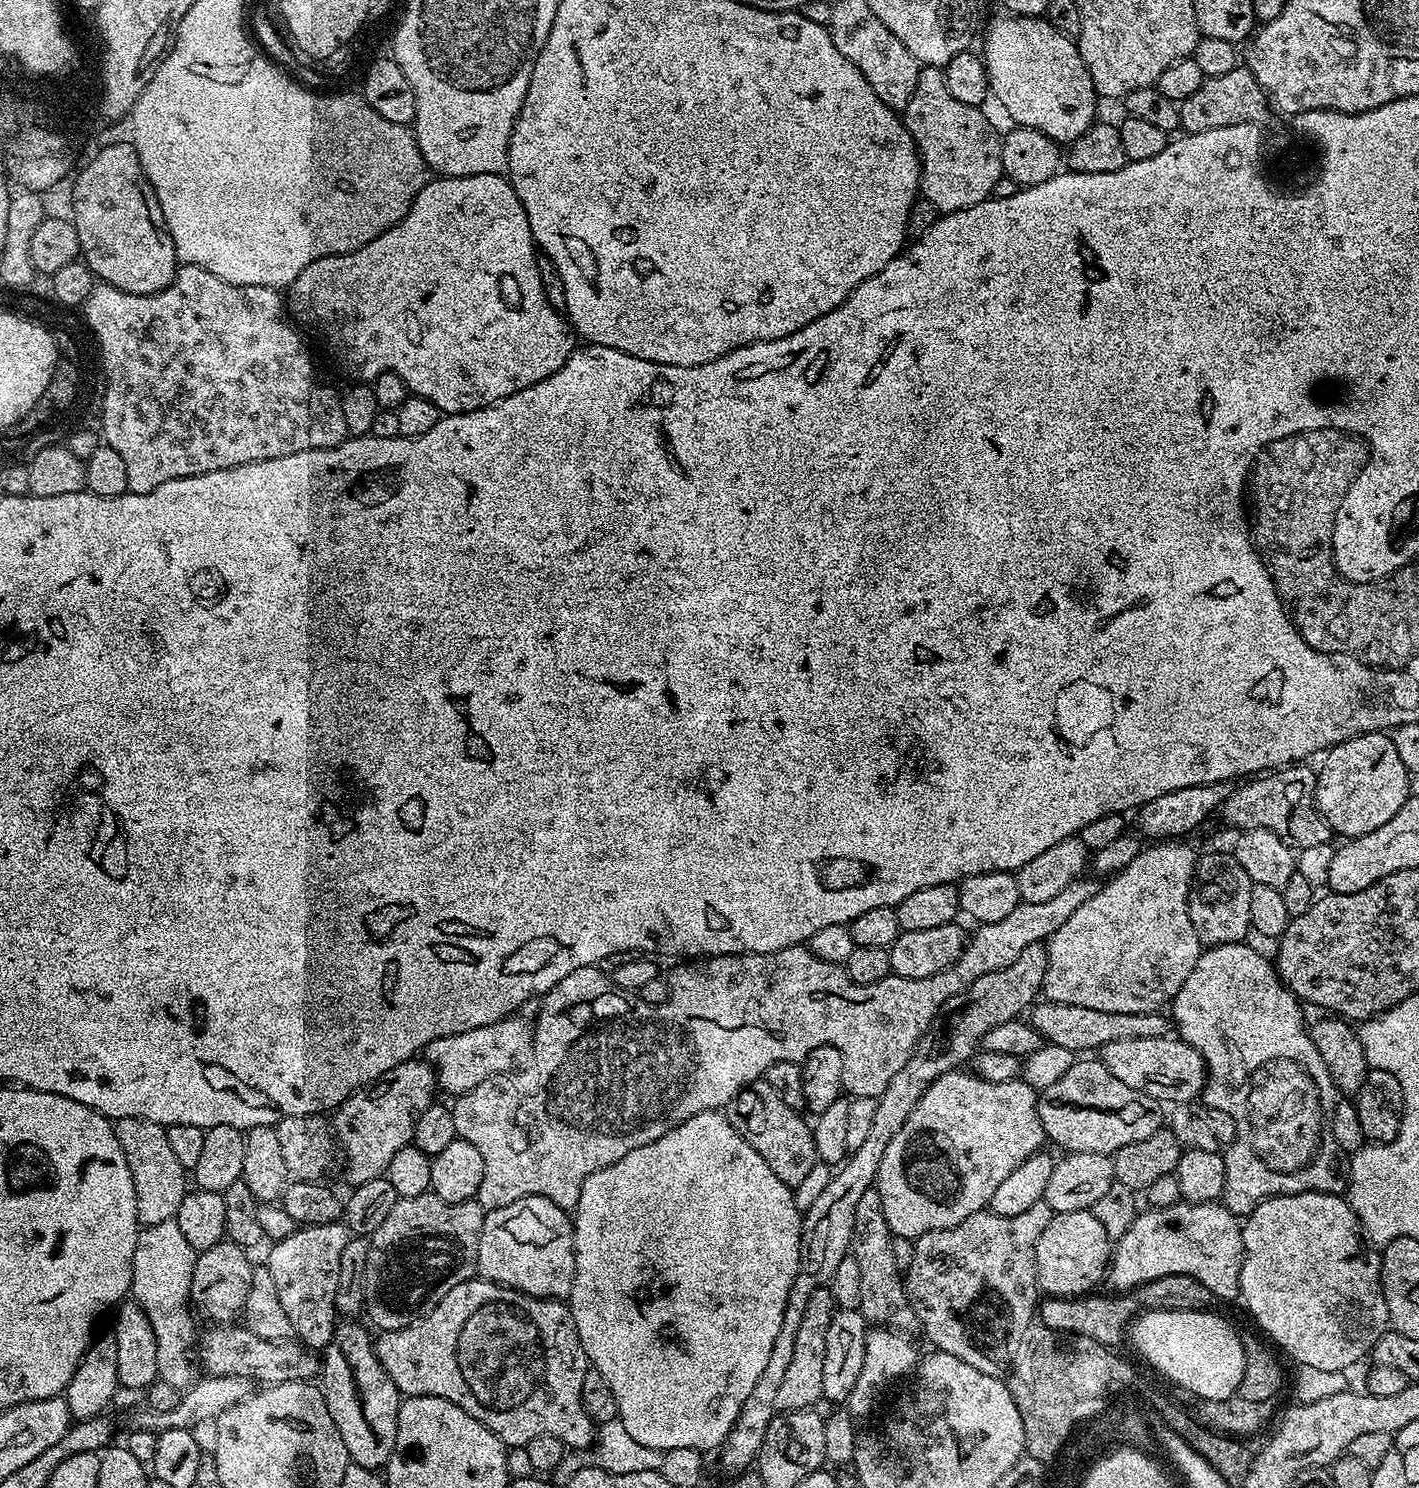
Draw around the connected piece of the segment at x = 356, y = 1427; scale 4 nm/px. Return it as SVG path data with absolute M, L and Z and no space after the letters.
M340 1322L336 1333L322 1352L322 1391L324 1401L342 1434L342 1442L351 1463L380 1470L385 1467L396 1445L396 1423L402 1393L394 1386L390 1374L378 1362L373 1337L360 1322Z

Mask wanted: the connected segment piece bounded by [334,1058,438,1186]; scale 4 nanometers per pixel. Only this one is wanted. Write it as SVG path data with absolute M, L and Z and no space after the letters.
M413 1058L394 1066L394 1070L382 1074L368 1087L359 1088L335 1109L334 1135L349 1185L370 1182L387 1173L390 1158L402 1146L412 1143L414 1126L422 1118L422 1110L434 1103L435 1092L438 1092L435 1068L423 1058Z

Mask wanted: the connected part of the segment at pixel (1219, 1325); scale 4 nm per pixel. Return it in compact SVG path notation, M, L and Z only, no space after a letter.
M1175 1306L1141 1311L1130 1325L1130 1344L1134 1352L1145 1352L1166 1374L1169 1385L1185 1388L1199 1399L1228 1399L1237 1395L1242 1382L1242 1370L1246 1366L1244 1342L1226 1321L1212 1312L1179 1312Z

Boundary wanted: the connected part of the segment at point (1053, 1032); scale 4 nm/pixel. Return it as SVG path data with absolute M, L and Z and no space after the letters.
M1051 1002L1033 1003L1030 1009L1032 1029L1047 1043L1057 1044L1074 1054L1092 1054L1110 1042L1134 1038L1158 1038L1169 1035L1170 1020L1163 1011L1142 1014L1114 1014L1110 1010L1090 1010L1090 1006L1070 1006Z

